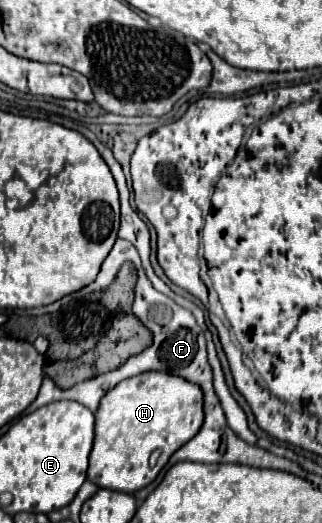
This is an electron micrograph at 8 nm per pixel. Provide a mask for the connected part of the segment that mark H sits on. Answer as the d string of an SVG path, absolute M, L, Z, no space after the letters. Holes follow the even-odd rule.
M160 371L130 377L110 389L96 411L88 481L102 489L122 493L134 493L150 485L172 453L200 431L204 421L202 403L204 395L198 385ZM154 449L162 449L162 455L158 463L150 467L148 457Z

